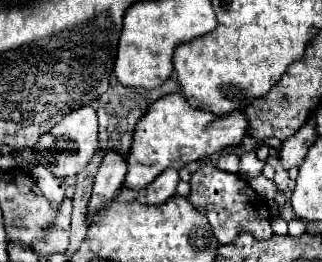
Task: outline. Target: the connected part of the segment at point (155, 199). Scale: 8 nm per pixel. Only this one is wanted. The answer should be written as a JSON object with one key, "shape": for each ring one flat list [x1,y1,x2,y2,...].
{"shape":[[166,169,156,177,144,191,144,199,150,205,160,205,168,201,172,195,176,195,176,185,178,185,178,171,176,169]]}

